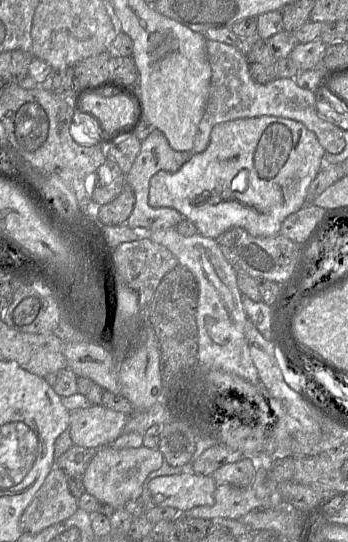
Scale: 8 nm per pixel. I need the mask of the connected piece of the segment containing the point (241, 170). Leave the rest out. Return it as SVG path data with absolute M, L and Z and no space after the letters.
M259 116L219 123L213 127L210 134L209 145L205 151L195 154L175 173L159 171L151 177L149 182L148 204L153 208L166 207L177 210L184 219L191 221L196 226L200 235L207 238L217 239L221 234L233 227L243 228L254 237L274 237L280 233L283 221L289 215L299 211L307 204L308 188L320 169L324 166L325 152L316 135L302 123L295 120L275 116Z

